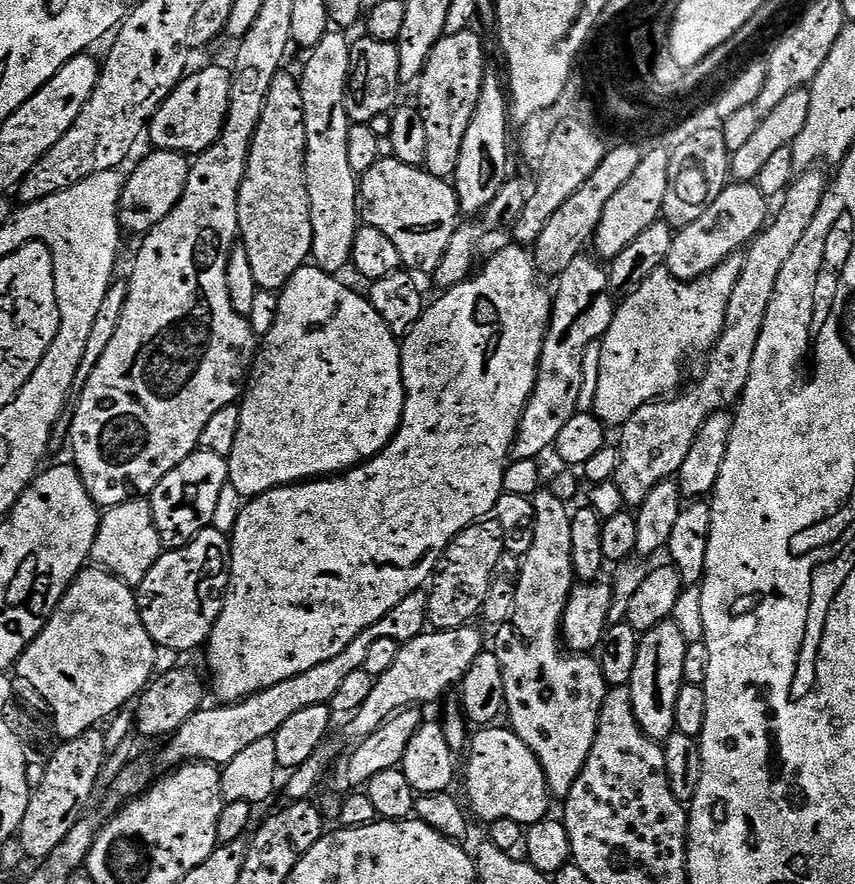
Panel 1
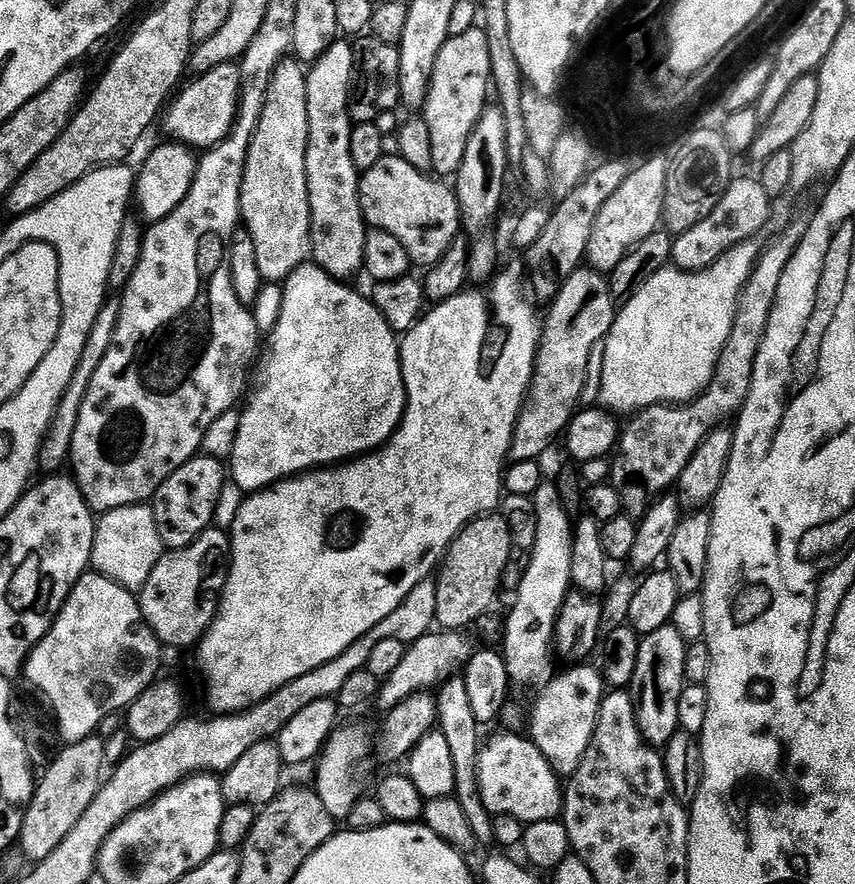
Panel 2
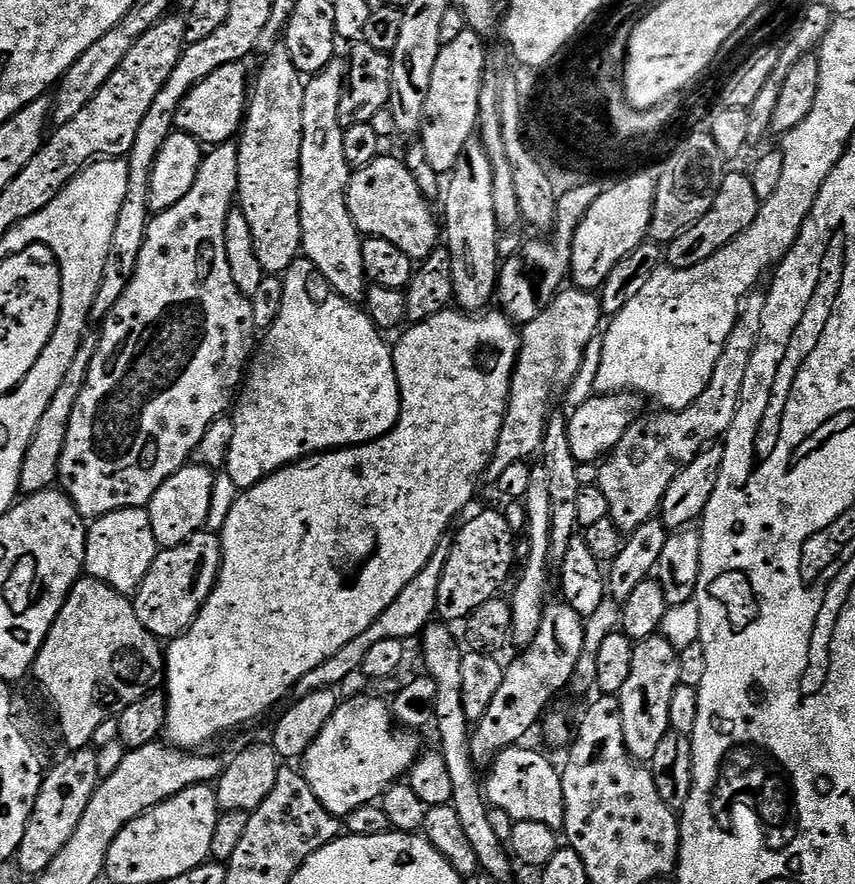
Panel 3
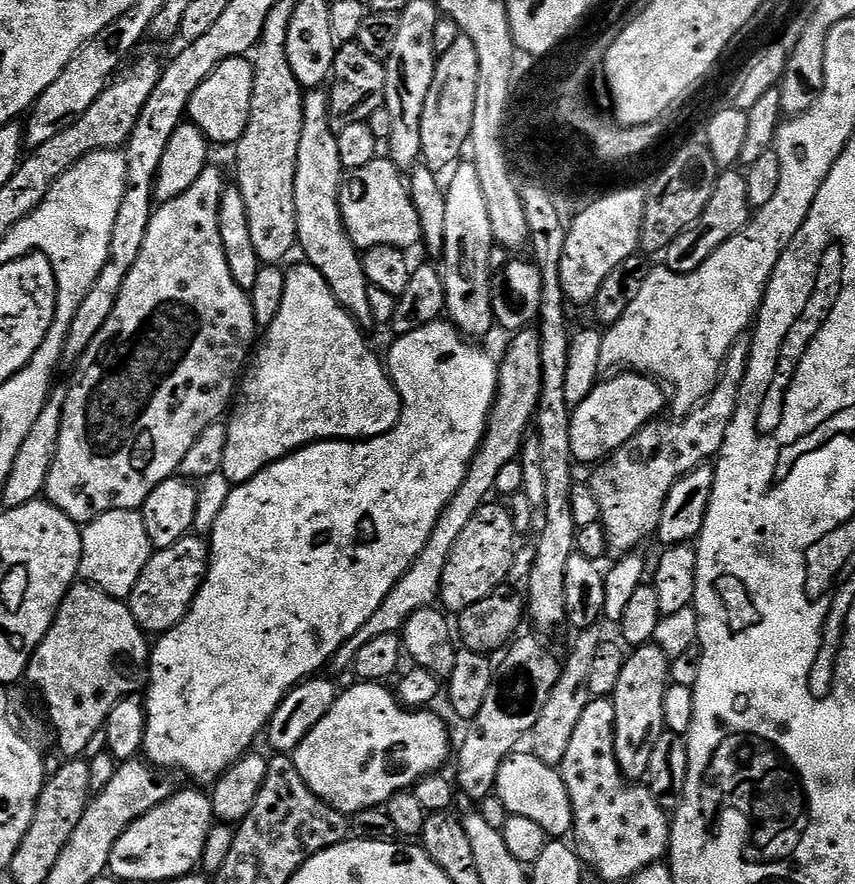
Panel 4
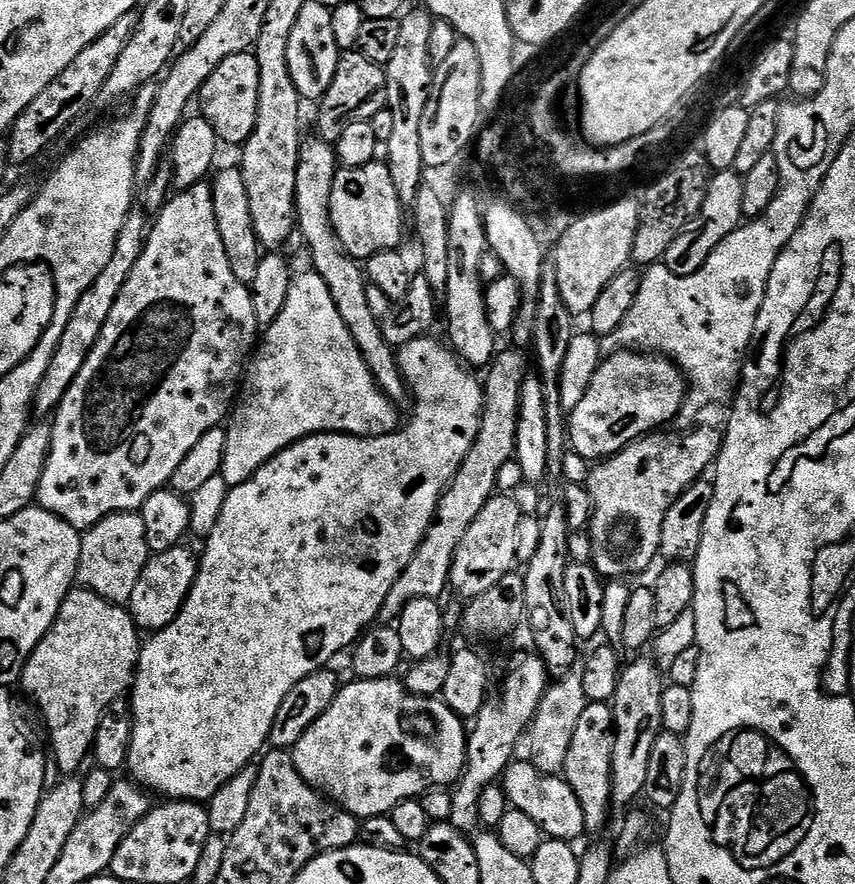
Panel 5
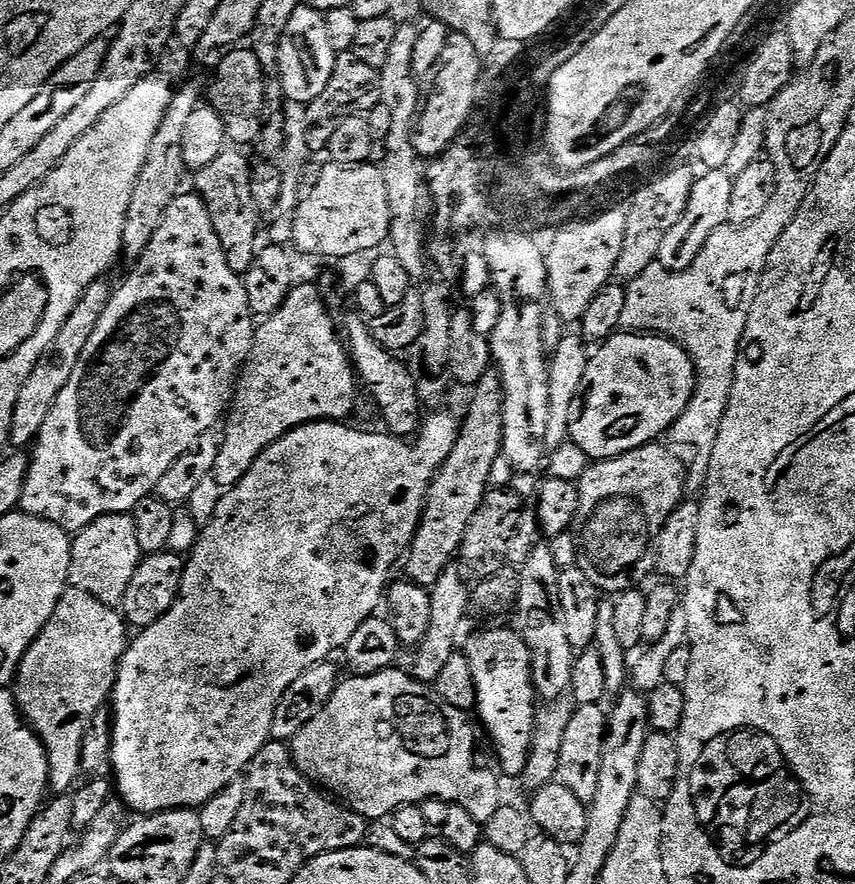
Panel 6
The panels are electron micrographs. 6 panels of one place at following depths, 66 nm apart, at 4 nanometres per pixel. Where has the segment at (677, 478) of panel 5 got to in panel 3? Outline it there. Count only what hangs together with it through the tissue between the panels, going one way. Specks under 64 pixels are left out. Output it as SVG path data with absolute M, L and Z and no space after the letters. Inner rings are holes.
M757 290L744 301L740 318L722 350L722 358L718 358L718 366L704 393L681 412L655 410L649 416L637 416L599 465L599 486L602 494L606 494L606 502L610 502L608 515L625 534L631 534L647 520L653 519L660 512L660 504L666 490L670 490L670 482L674 482L681 470L690 466L690 462L694 462L705 448L727 437L740 408L742 382L746 382L750 358L762 334L764 298L765 293Z

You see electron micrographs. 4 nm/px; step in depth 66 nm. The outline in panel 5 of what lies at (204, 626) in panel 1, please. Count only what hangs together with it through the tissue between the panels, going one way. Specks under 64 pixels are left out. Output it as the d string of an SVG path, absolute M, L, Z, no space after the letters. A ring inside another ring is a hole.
M177 546L165 552L155 553L141 570L140 577L134 585L133 593L126 603L132 621L137 629L159 630L172 622L180 612L184 599L188 597L188 591L196 580L198 556L194 551Z

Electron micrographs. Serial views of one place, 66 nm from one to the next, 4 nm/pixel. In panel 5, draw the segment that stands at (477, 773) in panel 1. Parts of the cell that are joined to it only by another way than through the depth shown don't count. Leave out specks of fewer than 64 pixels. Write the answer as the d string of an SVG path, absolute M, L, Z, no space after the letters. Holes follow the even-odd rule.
M527 759L519 760L509 764L502 777L504 792L509 800L507 803L534 818L545 837L576 842L580 835L585 835L582 806L578 806L578 798L574 798L574 790L570 790L567 782L560 776L544 776Z

